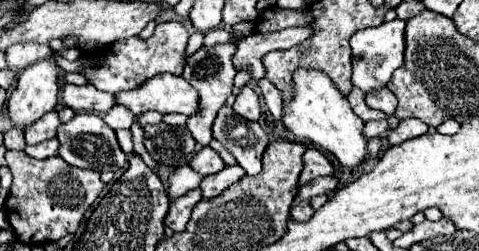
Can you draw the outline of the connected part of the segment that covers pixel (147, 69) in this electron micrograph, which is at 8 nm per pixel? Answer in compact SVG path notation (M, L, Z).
M163 22L163 24L157 24L153 38L141 40L139 36L135 36L135 38L129 38L129 44L111 44L105 54L93 56L93 60L97 60L99 64L85 68L81 74L97 90L111 92L111 94L119 90L133 90L155 74L171 72L175 76L181 76L187 64L187 56L185 56L187 40L189 40L189 32L185 30L181 22Z

